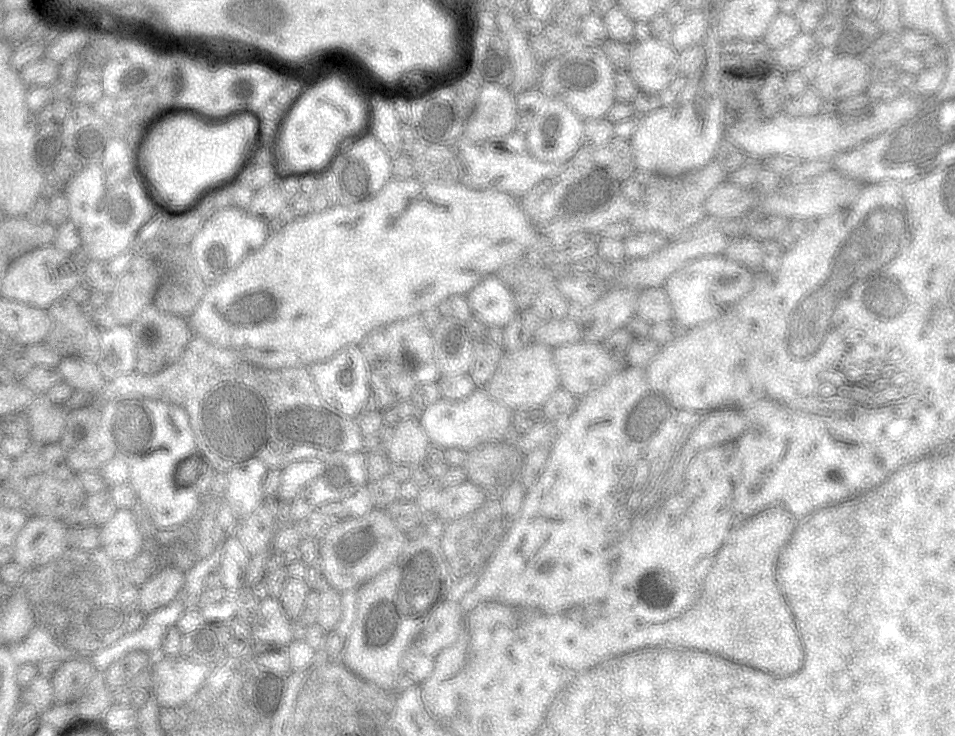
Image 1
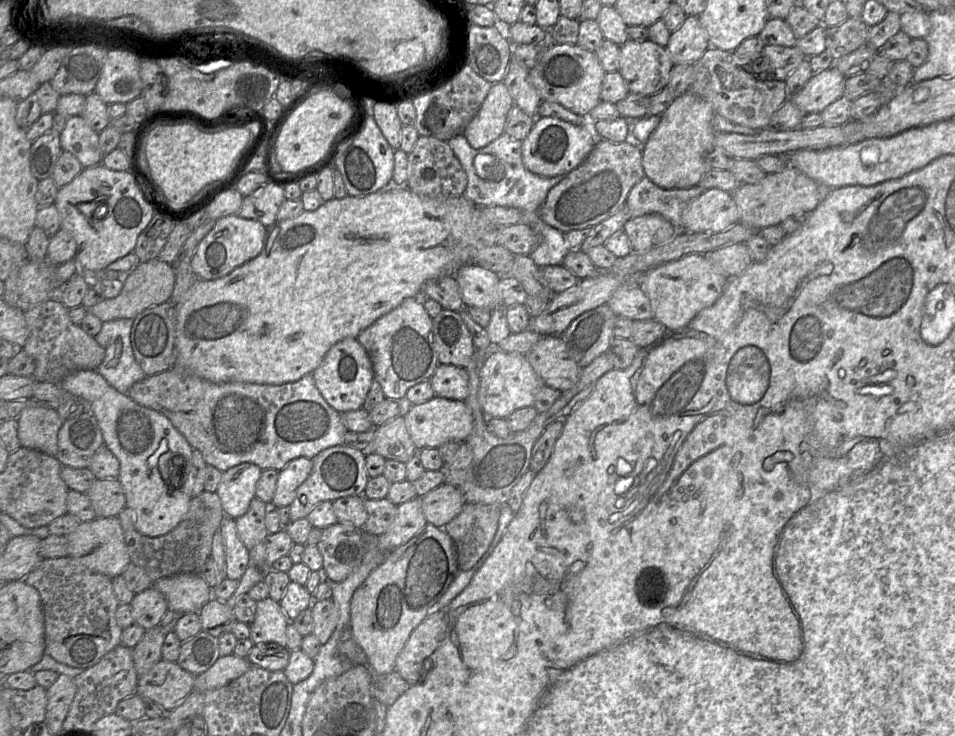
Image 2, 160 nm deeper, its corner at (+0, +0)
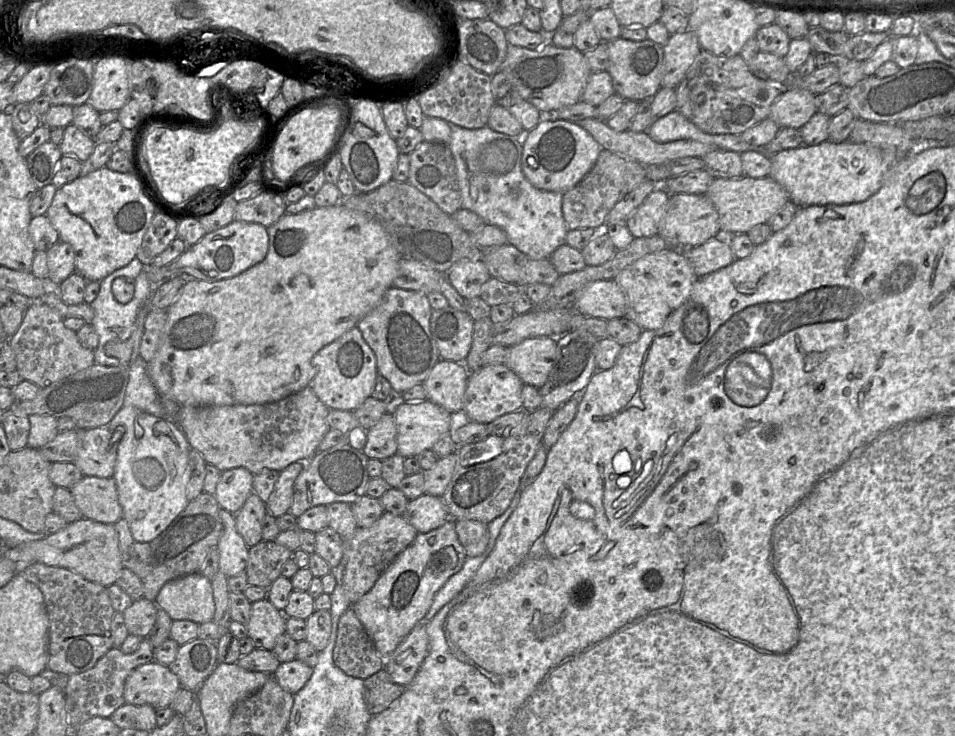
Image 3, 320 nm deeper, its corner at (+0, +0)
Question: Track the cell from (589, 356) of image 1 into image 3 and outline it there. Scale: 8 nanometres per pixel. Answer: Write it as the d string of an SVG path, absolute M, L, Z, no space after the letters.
M539 336L509 347L505 365L526 385L541 388L555 364L557 337Z

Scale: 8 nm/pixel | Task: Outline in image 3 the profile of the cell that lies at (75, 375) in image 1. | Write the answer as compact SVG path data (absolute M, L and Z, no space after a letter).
M123 405L107 426L111 433L118 427L124 428L124 434L117 443L117 459L113 475L123 517L128 523L134 540L142 543L150 542L172 523L189 502L186 486L191 447L174 420L158 418L131 405Z

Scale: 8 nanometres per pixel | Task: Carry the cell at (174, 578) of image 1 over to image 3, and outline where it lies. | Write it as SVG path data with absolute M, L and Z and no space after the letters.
M144 597L135 600L123 612L128 633L146 638L152 631L159 607Z

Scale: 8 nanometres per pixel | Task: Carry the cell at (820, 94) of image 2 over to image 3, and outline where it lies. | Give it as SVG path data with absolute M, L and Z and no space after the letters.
M785 87L771 105L768 118L780 128L800 129L817 112L815 94L805 89Z

